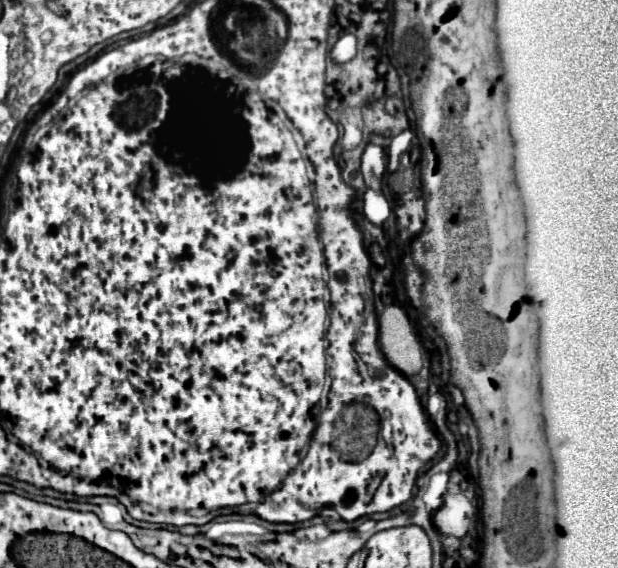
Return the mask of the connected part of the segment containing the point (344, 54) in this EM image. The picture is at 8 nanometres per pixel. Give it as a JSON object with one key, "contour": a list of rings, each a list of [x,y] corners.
{"contour":[[[343,34],[337,44],[333,46],[333,52],[331,52],[331,58],[333,62],[337,64],[343,64],[343,62],[349,62],[355,58],[355,46],[357,46],[357,40],[353,34]]]}

